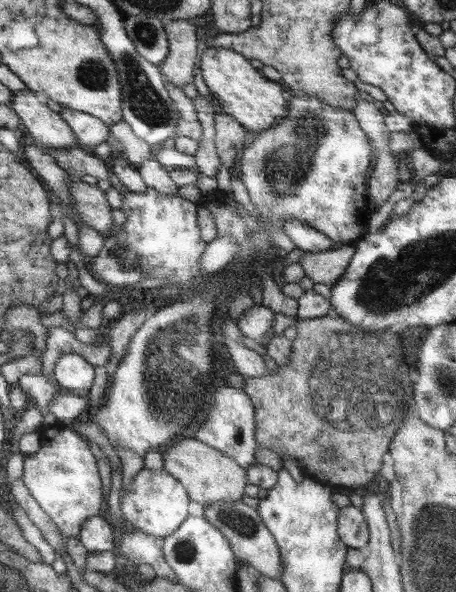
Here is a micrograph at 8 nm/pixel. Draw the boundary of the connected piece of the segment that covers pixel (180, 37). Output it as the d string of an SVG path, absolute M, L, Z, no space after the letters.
M170 20L163 23L164 29L167 33L169 52L163 62L160 62L159 67L164 78L169 81L175 88L182 89L184 84L191 83L194 77L195 69L200 62L199 58L199 36L195 35L197 32L197 25L192 24L189 20Z

